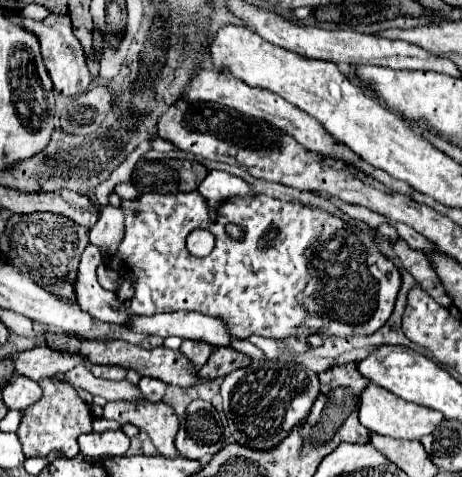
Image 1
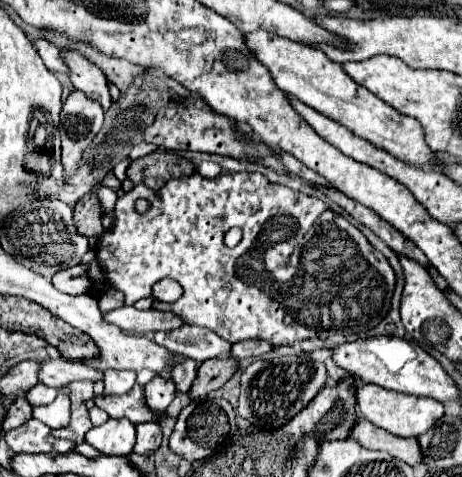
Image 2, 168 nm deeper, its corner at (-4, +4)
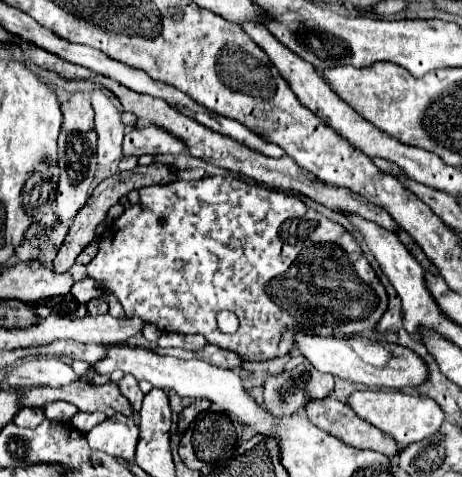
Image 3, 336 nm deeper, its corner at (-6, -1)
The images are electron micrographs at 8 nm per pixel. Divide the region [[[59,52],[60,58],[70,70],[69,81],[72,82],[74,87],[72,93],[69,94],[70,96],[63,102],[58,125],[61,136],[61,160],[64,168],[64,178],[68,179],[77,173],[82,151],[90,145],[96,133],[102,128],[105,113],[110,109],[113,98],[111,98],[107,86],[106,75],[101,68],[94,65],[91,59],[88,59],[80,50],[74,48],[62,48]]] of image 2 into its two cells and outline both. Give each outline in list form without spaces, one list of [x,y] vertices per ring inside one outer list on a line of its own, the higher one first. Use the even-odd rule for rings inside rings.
[[[62,48],[59,52],[60,58],[70,70],[69,81],[72,82],[74,89],[82,91],[88,98],[96,100],[104,111],[108,111],[113,98],[111,98],[103,70],[94,65],[94,62],[80,50]]]
[[[74,89],[63,102],[58,130],[64,178],[77,173],[82,151],[90,145],[103,126],[106,111],[100,103]]]

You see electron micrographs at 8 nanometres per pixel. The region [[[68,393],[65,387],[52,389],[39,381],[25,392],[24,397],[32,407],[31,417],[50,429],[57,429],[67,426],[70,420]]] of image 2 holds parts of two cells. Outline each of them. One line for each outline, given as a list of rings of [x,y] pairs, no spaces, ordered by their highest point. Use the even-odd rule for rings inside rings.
[[[39,381],[25,392],[24,397],[28,404],[33,407],[52,403],[56,399],[56,395],[58,395],[57,389],[49,388]]]
[[[65,387],[57,389],[58,395],[52,403],[33,406],[31,417],[40,420],[50,429],[63,428],[70,420],[70,404],[68,402],[68,389]]]

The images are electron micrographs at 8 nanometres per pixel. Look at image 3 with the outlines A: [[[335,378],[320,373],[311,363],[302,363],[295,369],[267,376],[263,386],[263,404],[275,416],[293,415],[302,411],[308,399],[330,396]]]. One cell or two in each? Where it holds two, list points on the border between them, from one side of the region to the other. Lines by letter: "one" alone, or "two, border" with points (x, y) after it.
A: one

